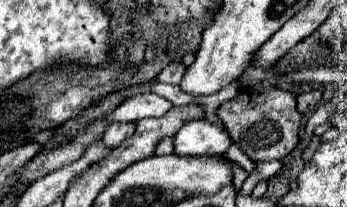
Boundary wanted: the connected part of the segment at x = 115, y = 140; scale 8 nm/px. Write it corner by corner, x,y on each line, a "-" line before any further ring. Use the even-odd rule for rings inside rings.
111,122
107,126
107,130
103,132
103,142
107,142
107,146
119,146
127,136
131,136
135,132
135,122

